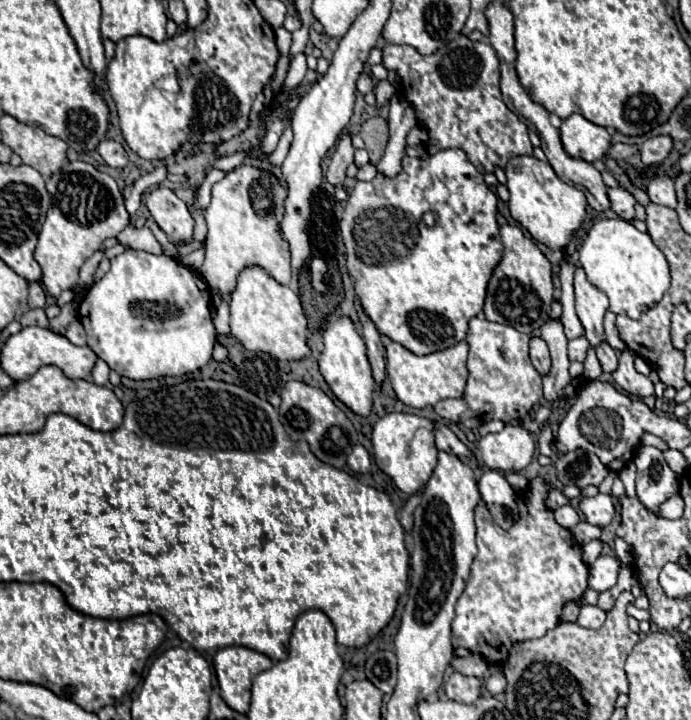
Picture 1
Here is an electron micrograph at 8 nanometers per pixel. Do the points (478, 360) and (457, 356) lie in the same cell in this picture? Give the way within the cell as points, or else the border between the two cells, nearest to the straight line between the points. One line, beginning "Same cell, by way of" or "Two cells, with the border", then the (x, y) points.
Two cells, with the border (430, 409), (441, 400), (463, 396), (468, 378), (466, 363), (469, 353), (468, 344), (465, 341)

